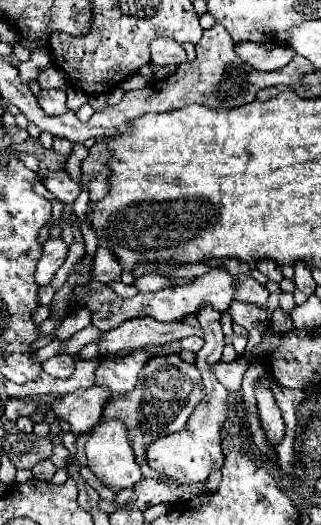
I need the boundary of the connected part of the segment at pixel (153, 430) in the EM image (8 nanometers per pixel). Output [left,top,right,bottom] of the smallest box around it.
[102,355,204,482]

